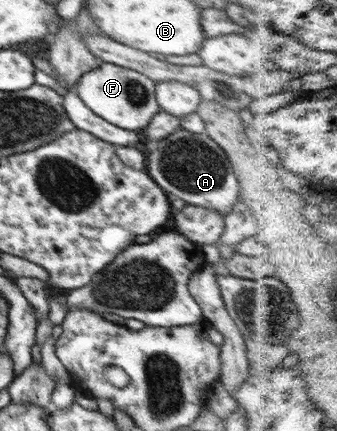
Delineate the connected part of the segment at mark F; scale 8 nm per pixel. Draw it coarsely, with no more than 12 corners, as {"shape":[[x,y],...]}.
{"shape":[[102,62],[82,74],[87,108],[139,132],[160,111],[155,81]]}

